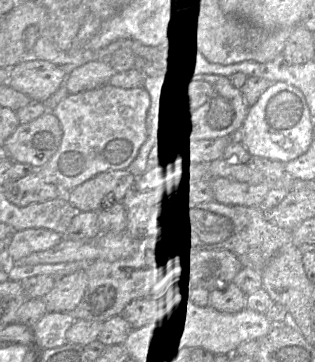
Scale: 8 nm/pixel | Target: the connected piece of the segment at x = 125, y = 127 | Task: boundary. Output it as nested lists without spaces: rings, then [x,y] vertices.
[[[106,83],[90,90],[69,93],[52,109],[62,128],[60,145],[50,160],[37,170],[45,181],[57,185],[62,193],[68,193],[101,172],[127,169],[146,140],[148,107],[149,94],[143,86],[120,88]]]

